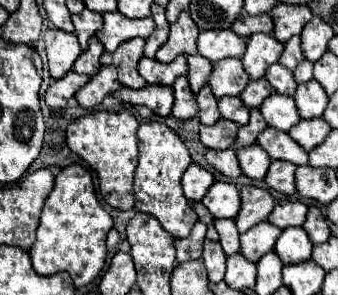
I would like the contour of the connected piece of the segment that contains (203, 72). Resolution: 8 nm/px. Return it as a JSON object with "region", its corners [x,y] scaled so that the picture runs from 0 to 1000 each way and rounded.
{"region":[[[589,183],[553,190],[553,217],[559,217],[553,264],[559,264],[565,305],[571,305],[571,319],[583,319],[595,305],[595,292],[612,285],[612,271],[630,244],[630,217],[618,203],[607,203],[601,190],[589,190]]]}

